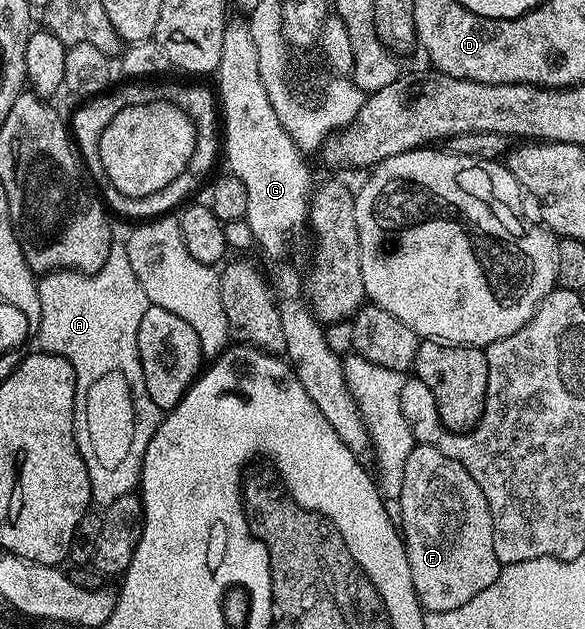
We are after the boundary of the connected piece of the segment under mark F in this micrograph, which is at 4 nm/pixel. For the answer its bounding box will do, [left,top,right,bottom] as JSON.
[398,445,502,613]

